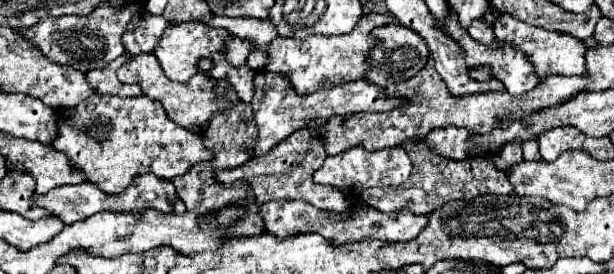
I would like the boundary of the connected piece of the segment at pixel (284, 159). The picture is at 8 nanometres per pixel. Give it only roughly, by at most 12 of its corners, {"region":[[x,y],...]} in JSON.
{"region":[[324,121],[280,141],[262,157],[218,171],[246,181],[258,205],[302,199],[346,211],[350,199],[316,185],[326,151],[314,133]]}

